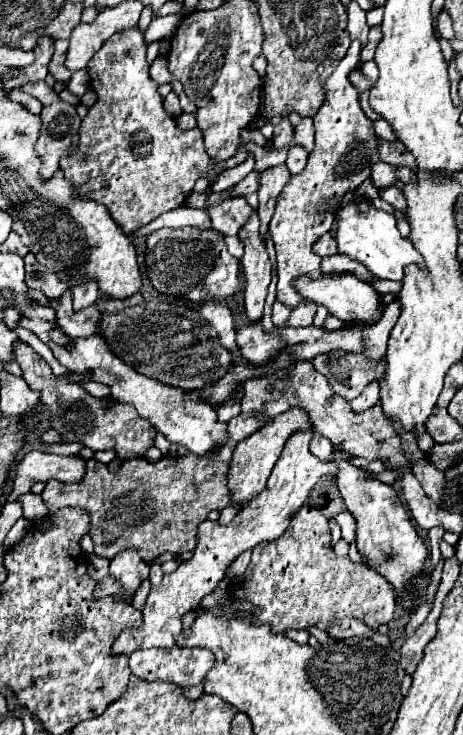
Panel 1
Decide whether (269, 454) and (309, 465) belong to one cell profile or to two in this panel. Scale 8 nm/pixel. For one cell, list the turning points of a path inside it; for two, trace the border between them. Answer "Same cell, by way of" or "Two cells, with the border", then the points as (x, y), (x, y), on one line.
Two cells, with the border (267, 482), (270, 478), (271, 472), (274, 470), (275, 464), (281, 459), (283, 448), (285, 448), (287, 440), (290, 439), (290, 437), (295, 433)

